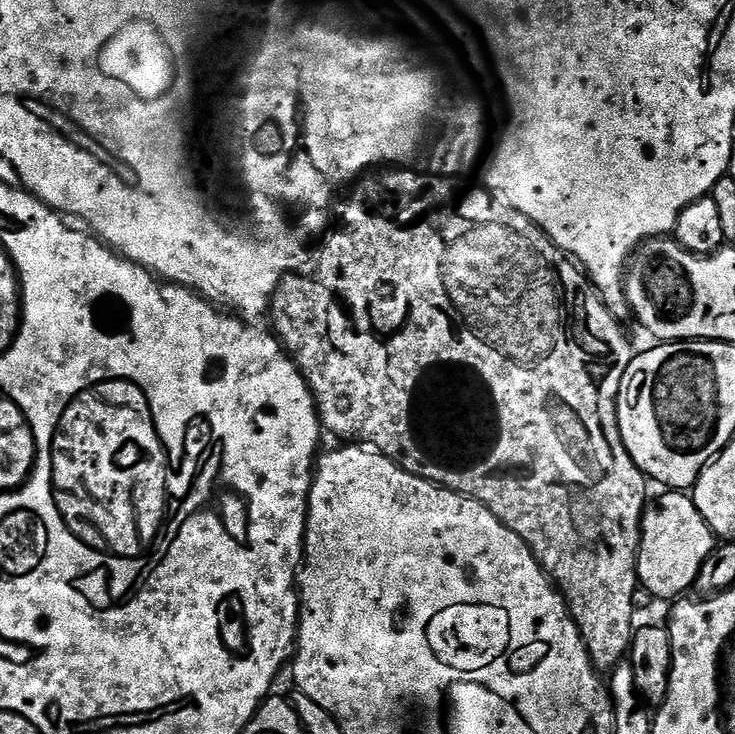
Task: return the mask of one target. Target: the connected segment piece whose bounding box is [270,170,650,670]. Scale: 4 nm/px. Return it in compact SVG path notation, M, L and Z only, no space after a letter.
M380 170L375 174L365 175L351 189L351 192L353 191L352 197L345 202L344 209L340 212L340 220L344 223L344 228L338 229L337 232L329 231L327 233L327 236L329 235L328 241L324 244L324 250L320 254L320 261L316 264L316 273L313 274L312 280L310 277L304 276L308 274L293 274L285 276L284 281L276 288L270 309L270 321L272 320L273 324L271 327L280 343L283 344L285 352L292 357L297 368L304 373L308 389L312 391L312 396L316 399L316 413L320 416L323 431L325 433L333 432L340 442L359 442L361 445L374 447L382 454L386 454L398 466L402 466L402 470L423 480L429 480L431 484L448 488L451 492L460 492L470 500L482 502L482 506L489 508L506 527L514 530L514 534L518 534L518 538L522 538L522 542L526 542L526 546L530 546L534 558L544 567L549 580L560 589L560 595L568 604L568 611L575 617L576 624L580 627L580 636L583 637L584 644L588 647L593 665L600 670L605 670L604 668L612 670L629 655L632 647L634 635L632 619L636 616L636 592L638 593L636 556L640 553L640 523L644 517L644 509L650 500L650 495L648 496L650 481L641 468L634 466L634 462L620 437L618 414L616 413L616 400L622 395L622 389L625 387L634 349L632 349L631 342L628 341L627 334L624 333L623 326L616 321L617 313L609 308L596 285L588 279L580 265L570 259L568 253L562 251L534 222L530 222L530 218L526 218L526 214L501 202L488 191L487 187L475 186L476 188L471 188L470 185L463 184L464 182L463 179L455 176L425 174L419 170Z

